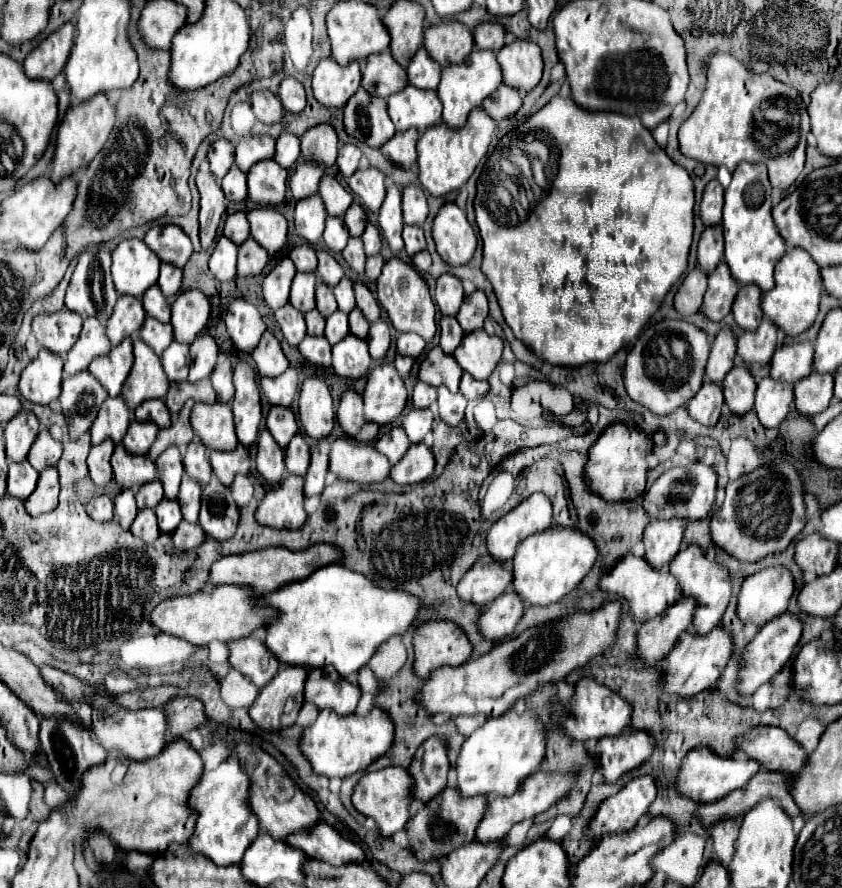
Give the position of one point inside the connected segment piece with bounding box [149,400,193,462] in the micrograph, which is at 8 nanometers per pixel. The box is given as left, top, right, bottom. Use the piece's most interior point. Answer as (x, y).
(179, 433)

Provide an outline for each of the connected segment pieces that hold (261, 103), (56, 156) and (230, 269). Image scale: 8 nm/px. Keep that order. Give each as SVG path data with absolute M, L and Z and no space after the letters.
M269 90L253 92L249 96L249 104L251 104L257 120L261 120L263 124L275 124L275 122L281 122L281 118L283 118L281 100L277 98L277 94L273 94Z
M95 98L93 102L85 102L85 106L75 104L67 110L59 130L57 130L57 142L53 152L53 170L49 172L51 182L61 182L63 178L73 176L81 166L87 166L95 154L103 148L107 142L107 136L113 128L113 106L107 102L107 98Z
M221 236L215 244L215 250L209 260L209 270L213 272L215 280L219 280L219 282L233 280L235 262L237 262L237 246L233 246L233 242L227 242L227 238Z

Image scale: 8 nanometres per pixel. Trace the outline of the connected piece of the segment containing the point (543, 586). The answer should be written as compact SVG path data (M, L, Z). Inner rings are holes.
M551 526L519 542L515 556L511 560L511 572L513 572L511 588L519 596L519 600L527 606L553 604L577 588L577 584L593 568L597 556L599 554L595 542L587 534L581 534L579 530L571 528Z

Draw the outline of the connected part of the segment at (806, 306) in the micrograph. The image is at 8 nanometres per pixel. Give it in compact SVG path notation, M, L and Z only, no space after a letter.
M793 248L789 250L775 266L775 288L769 294L761 296L761 310L767 320L771 320L777 328L781 328L787 336L799 336L805 332L819 312L819 298L821 290L821 270L813 266L813 260L805 250Z

